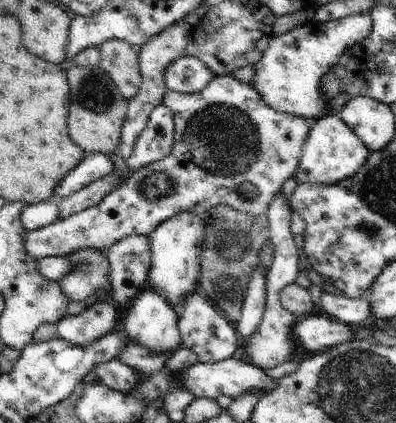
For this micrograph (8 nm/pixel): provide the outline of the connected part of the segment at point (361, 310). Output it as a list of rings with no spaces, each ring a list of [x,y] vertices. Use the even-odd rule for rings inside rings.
[[[370,290],[358,299],[347,299],[345,295],[336,296],[324,292],[320,297],[319,311],[346,324],[364,323],[370,320]]]

